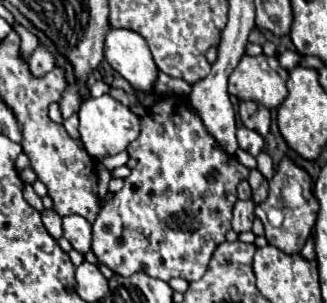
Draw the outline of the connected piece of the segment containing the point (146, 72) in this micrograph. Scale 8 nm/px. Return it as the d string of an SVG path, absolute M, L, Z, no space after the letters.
M110 27L106 35L106 61L132 85L134 91L148 93L154 89L158 67L148 43L138 33Z

